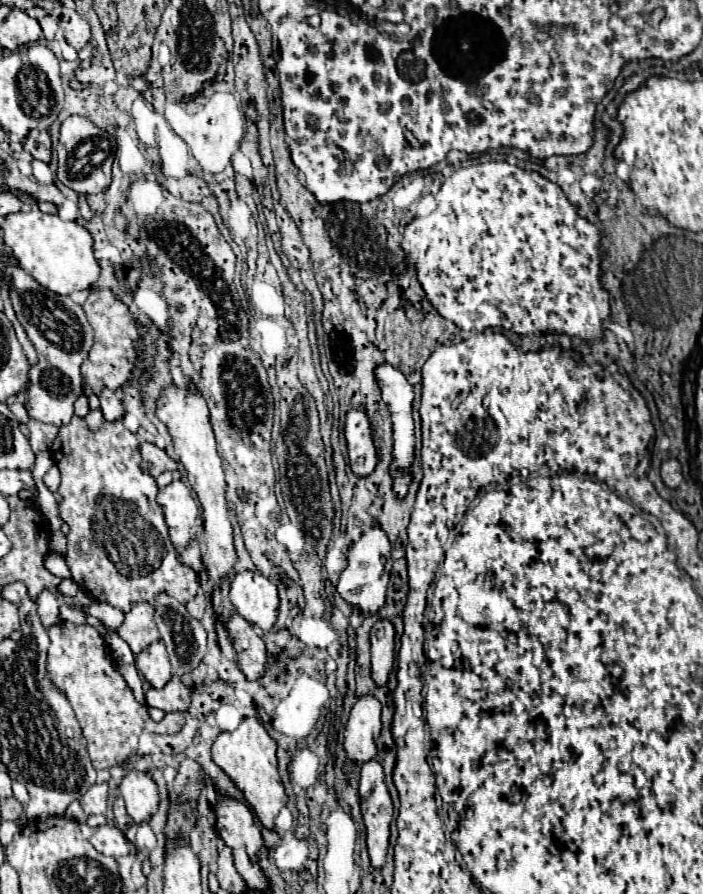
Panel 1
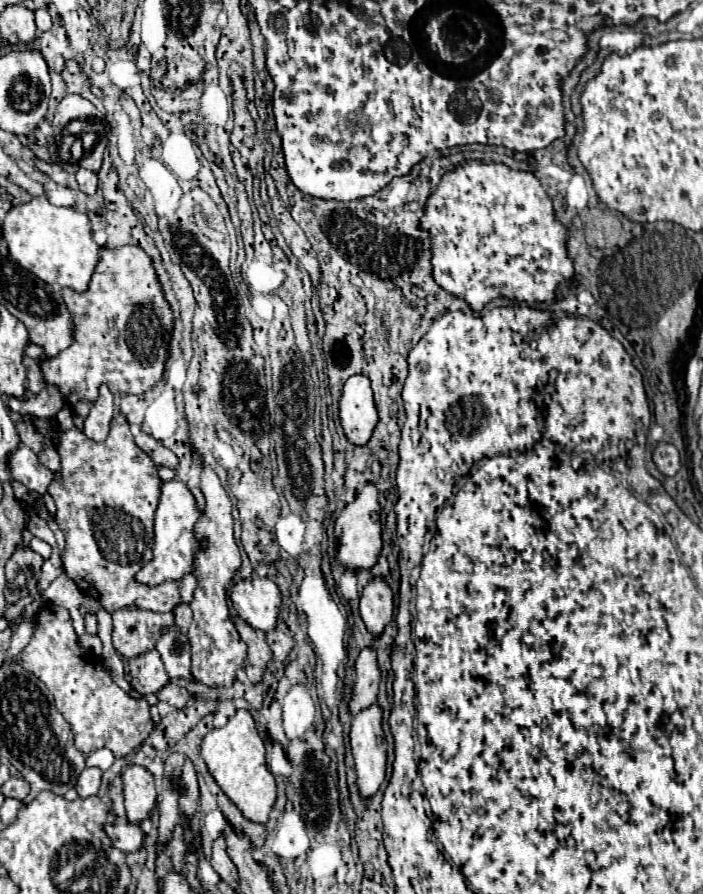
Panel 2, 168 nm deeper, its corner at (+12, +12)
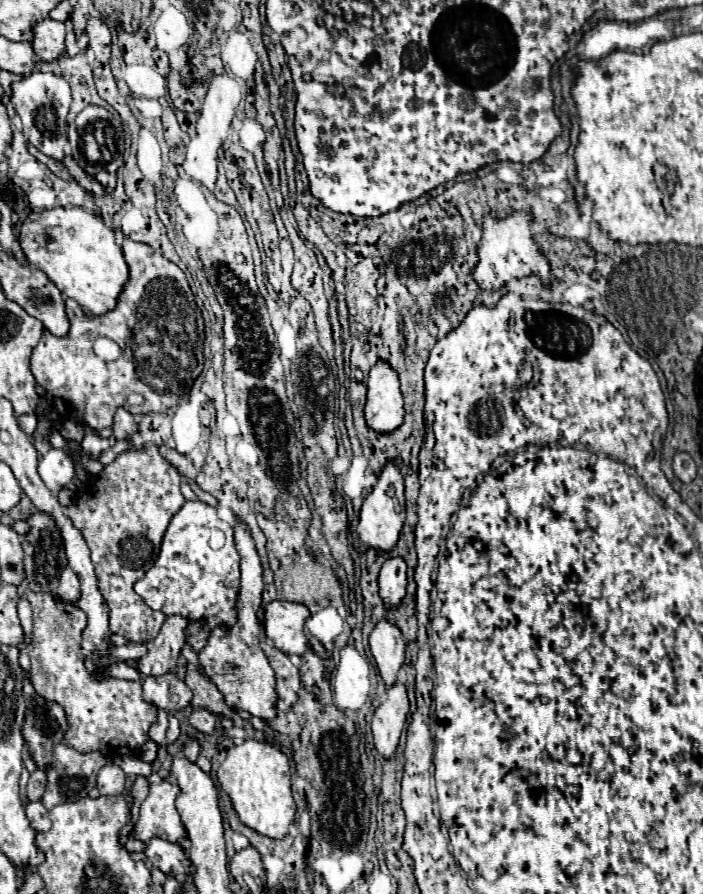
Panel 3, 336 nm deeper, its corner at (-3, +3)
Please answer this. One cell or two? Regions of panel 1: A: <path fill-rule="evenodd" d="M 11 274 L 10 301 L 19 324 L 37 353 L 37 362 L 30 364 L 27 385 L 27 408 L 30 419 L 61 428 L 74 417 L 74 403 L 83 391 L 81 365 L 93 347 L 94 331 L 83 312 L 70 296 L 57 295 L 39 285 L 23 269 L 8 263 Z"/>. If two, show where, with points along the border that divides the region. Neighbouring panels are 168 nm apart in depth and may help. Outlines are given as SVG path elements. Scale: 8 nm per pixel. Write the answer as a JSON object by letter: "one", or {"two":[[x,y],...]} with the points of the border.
{"A":"one"}

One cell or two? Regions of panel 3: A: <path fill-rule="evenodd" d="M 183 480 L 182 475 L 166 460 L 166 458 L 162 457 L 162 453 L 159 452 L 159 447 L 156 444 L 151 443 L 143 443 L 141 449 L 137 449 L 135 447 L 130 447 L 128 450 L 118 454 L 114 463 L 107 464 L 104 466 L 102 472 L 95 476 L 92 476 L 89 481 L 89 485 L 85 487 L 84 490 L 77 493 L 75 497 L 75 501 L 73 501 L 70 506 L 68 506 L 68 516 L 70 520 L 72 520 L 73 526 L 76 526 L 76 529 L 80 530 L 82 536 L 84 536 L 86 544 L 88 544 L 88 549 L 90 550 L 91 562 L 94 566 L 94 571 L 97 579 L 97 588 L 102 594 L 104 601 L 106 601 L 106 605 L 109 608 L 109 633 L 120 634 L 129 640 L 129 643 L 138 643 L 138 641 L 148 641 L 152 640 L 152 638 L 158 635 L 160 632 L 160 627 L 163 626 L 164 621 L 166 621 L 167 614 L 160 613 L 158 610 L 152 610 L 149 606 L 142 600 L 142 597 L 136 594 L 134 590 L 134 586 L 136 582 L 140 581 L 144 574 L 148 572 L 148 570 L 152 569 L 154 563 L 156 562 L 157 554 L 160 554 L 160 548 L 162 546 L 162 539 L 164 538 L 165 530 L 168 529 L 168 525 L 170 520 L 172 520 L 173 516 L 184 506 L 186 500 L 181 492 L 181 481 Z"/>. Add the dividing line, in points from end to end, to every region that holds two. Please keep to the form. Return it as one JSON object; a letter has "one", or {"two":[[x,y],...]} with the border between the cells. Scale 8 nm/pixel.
{"A":"one"}

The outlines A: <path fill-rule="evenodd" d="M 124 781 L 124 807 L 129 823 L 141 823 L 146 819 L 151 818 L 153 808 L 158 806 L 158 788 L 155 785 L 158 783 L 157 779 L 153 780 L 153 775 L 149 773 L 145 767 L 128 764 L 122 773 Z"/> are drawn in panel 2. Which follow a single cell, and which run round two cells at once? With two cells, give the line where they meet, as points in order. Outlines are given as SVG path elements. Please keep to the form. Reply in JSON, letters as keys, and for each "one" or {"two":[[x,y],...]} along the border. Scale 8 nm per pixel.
{"A":"one"}

